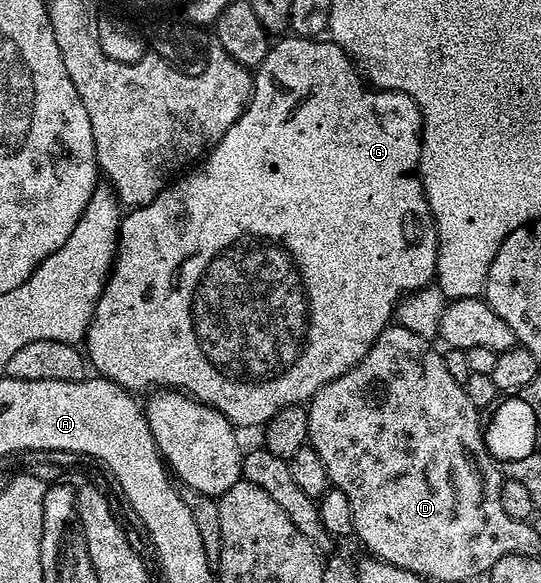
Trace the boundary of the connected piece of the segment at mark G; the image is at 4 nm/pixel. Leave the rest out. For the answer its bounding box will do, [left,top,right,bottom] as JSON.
[86,35,436,427]

